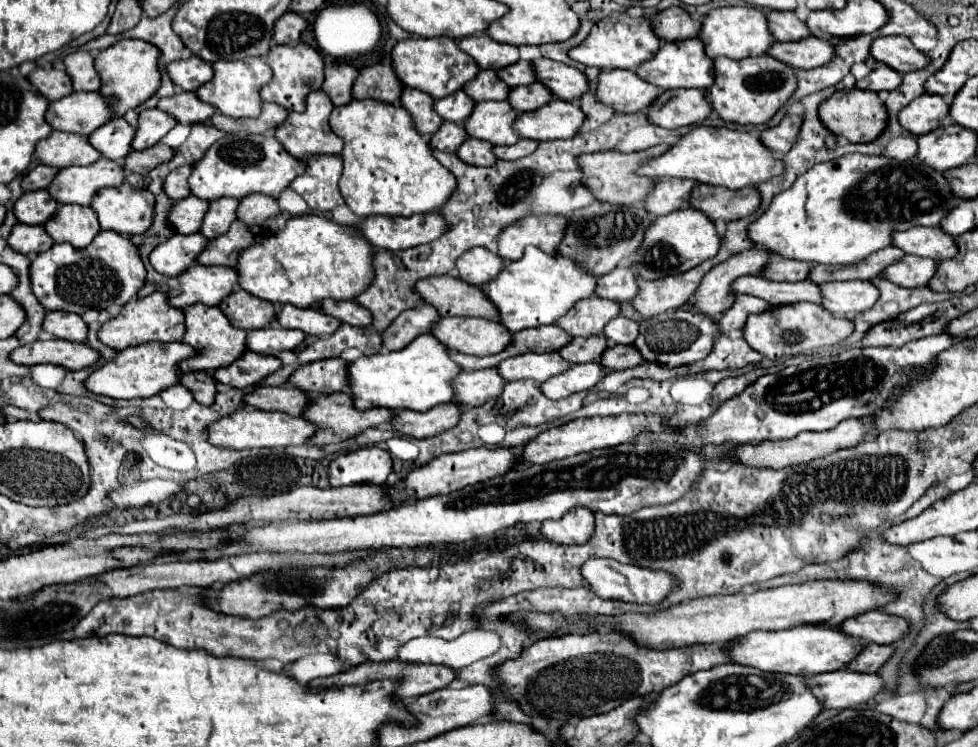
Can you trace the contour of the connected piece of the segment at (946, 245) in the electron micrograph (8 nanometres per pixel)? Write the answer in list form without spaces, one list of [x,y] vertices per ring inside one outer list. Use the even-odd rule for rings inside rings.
[[[912,228],[906,232],[896,232],[892,244],[900,246],[906,254],[916,254],[932,258],[936,262],[944,258],[954,258],[958,254],[956,238],[946,234],[942,228]]]

